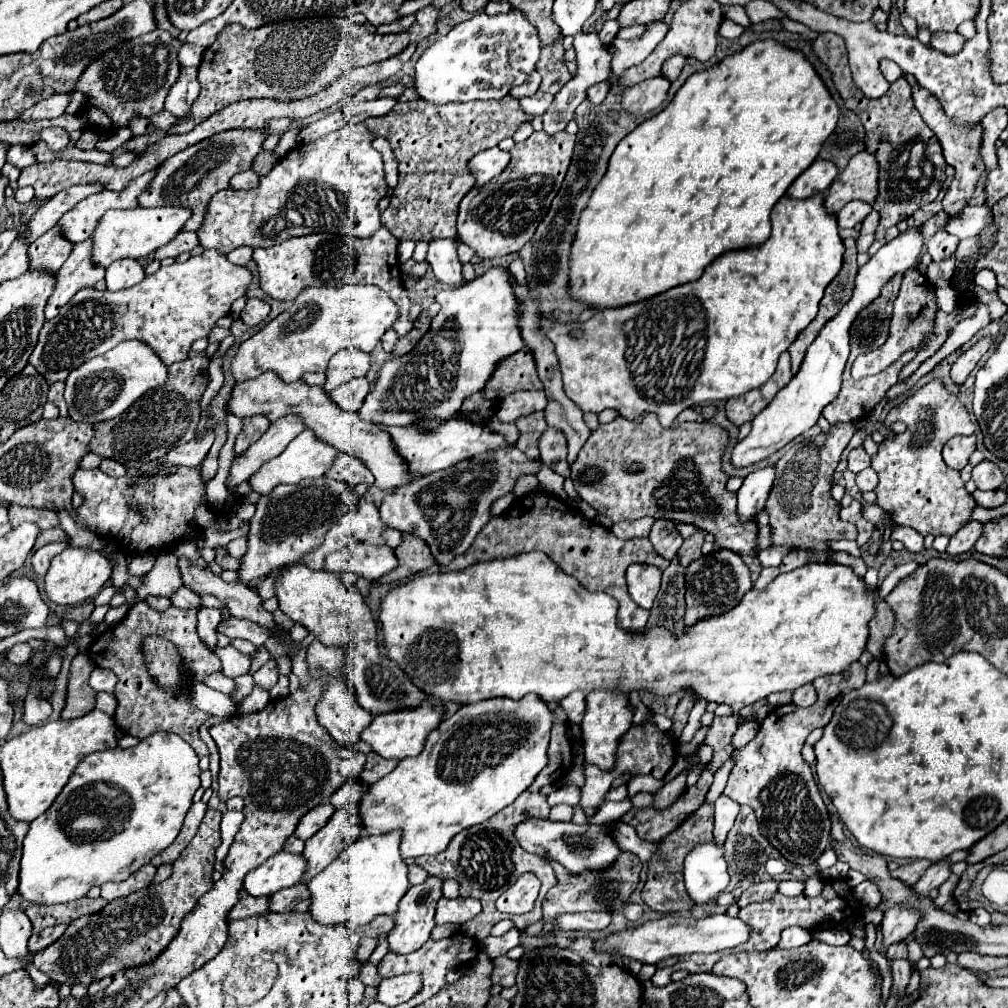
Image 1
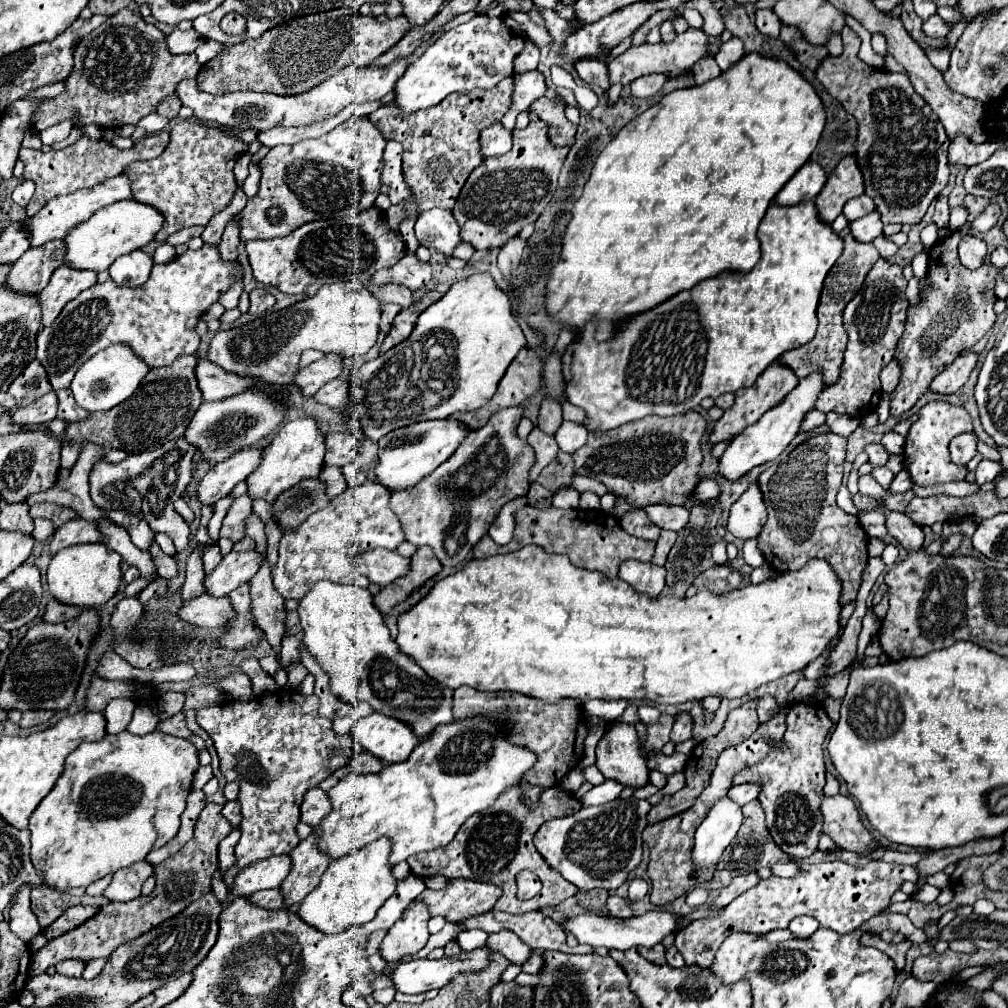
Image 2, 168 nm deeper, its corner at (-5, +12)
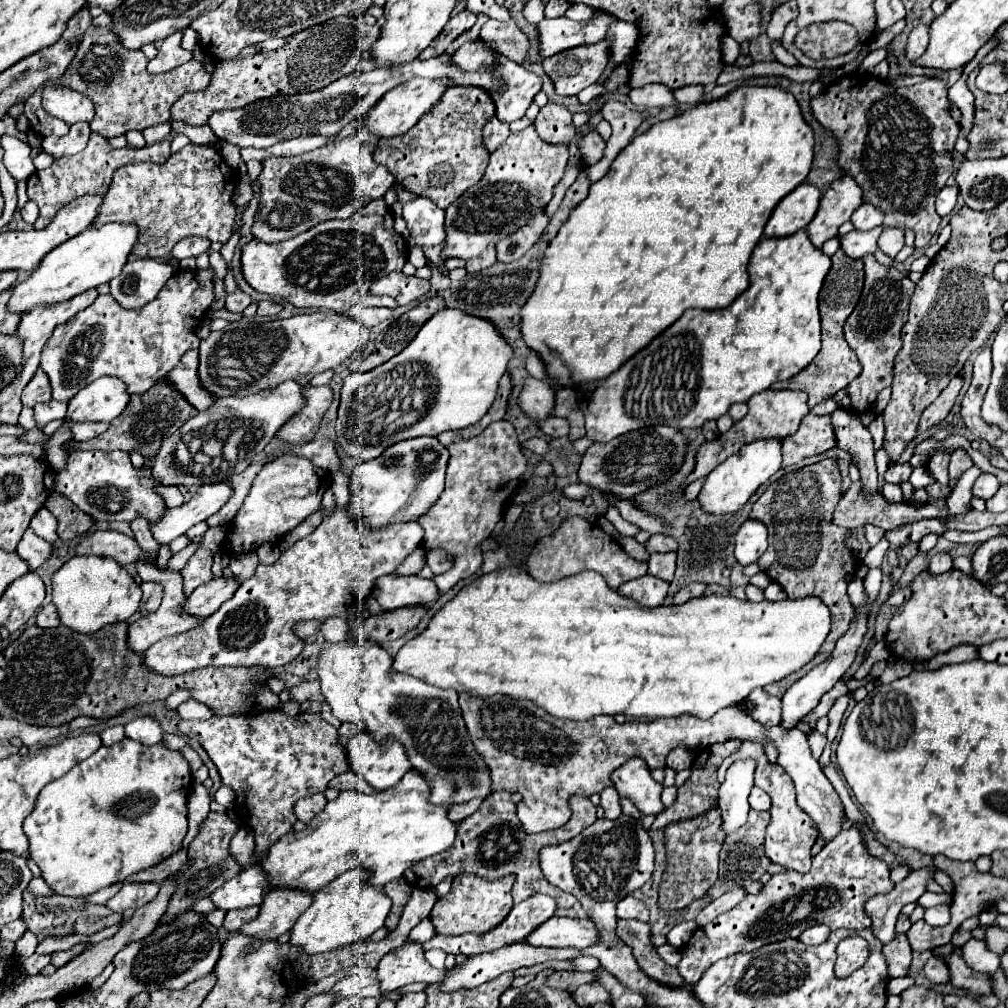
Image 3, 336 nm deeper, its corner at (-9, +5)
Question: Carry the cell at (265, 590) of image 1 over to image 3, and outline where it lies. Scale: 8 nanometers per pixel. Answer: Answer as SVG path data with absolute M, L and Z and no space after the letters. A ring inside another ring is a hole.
M349 505L337 507L329 517L321 521L321 525L311 535L293 543L289 549L281 551L281 557L273 565L259 565L255 575L245 579L237 589L237 593L229 601L225 601L225 605L219 611L207 617L201 623L201 627L195 627L193 631L187 631L181 635L165 637L155 645L151 645L145 651L145 665L151 671L161 675L179 675L207 665L213 665L213 667L285 665L293 661L303 649L303 641L295 637L291 631L295 621L343 617L349 607L363 603L363 599L371 593L377 577L393 573L401 565L405 557L411 555L421 545L421 539L423 539L423 531L417 521L389 523L379 529L367 529L353 517L353 513L349 511Z

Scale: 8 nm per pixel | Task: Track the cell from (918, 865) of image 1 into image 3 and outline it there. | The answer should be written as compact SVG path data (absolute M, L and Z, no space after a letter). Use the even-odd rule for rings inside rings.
M853 825L841 831L833 841L829 841L815 857L809 873L801 875L795 871L785 871L773 875L757 895L747 895L741 905L733 907L725 915L719 915L705 927L699 927L687 945L681 949L681 963L677 965L679 975L687 985L695 985L701 975L721 957L755 951L767 943L781 939L797 939L807 927L815 923L835 929L863 929L871 927L871 917L865 911L865 903L879 895L889 893L895 883L889 877L889 865L883 859L875 859L865 841L863 833Z

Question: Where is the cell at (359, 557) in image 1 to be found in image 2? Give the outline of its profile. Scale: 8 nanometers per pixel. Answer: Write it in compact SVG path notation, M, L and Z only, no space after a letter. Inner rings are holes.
M377 548L361 554L361 574L367 576L369 582L379 584L381 588L409 574L409 570L411 570L411 560L401 558L397 552Z

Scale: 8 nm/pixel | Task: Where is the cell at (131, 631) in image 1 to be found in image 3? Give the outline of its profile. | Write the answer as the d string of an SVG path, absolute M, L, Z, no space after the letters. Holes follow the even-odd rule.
M197 549L191 555L191 559L187 561L187 565L181 569L185 595L191 595L197 585L213 579L211 565L213 565L213 553L209 549Z

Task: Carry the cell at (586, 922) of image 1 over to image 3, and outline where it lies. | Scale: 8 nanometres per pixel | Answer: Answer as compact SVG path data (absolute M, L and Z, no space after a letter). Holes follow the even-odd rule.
M627 895L625 899L621 899L621 903L617 903L617 917L619 919L639 919L639 921L649 921L649 909L645 907L645 903L633 899L631 895Z

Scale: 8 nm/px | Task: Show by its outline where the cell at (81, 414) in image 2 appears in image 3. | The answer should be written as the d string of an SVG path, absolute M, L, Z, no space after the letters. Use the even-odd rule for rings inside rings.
M65 419L65 423L71 429L73 439L77 439L77 441L89 441L89 439L101 435L109 427L107 423L75 423L75 421L67 421L67 419Z

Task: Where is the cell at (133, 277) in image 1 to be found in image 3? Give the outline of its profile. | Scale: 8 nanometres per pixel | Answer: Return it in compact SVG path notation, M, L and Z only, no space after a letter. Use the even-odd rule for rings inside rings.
M137 257L123 267L121 275L109 281L111 295L125 309L139 309L157 297L171 275L173 267L169 263Z

